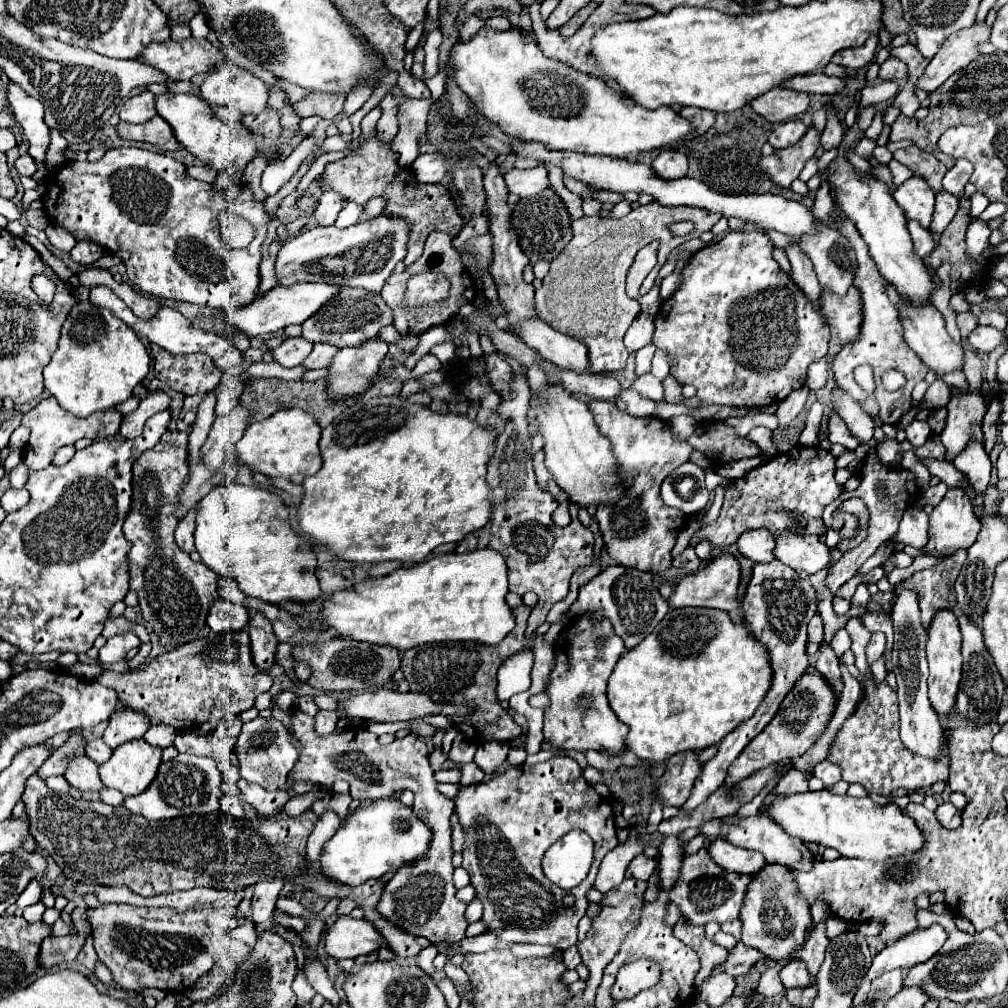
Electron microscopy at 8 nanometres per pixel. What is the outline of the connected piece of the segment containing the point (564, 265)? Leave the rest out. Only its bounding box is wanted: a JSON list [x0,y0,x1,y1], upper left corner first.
[535,201,722,374]

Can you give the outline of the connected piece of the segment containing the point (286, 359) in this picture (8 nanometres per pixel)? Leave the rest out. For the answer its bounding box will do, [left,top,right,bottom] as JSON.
[273,336,313,368]

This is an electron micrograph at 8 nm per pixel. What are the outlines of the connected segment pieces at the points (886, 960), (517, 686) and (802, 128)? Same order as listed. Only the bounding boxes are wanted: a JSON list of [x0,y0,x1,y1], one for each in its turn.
[[867,924,947,980],[497,650,533,698],[769,120,807,148]]

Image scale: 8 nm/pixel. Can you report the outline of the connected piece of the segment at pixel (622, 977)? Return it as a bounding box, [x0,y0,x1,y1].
[611,958,659,1002]

